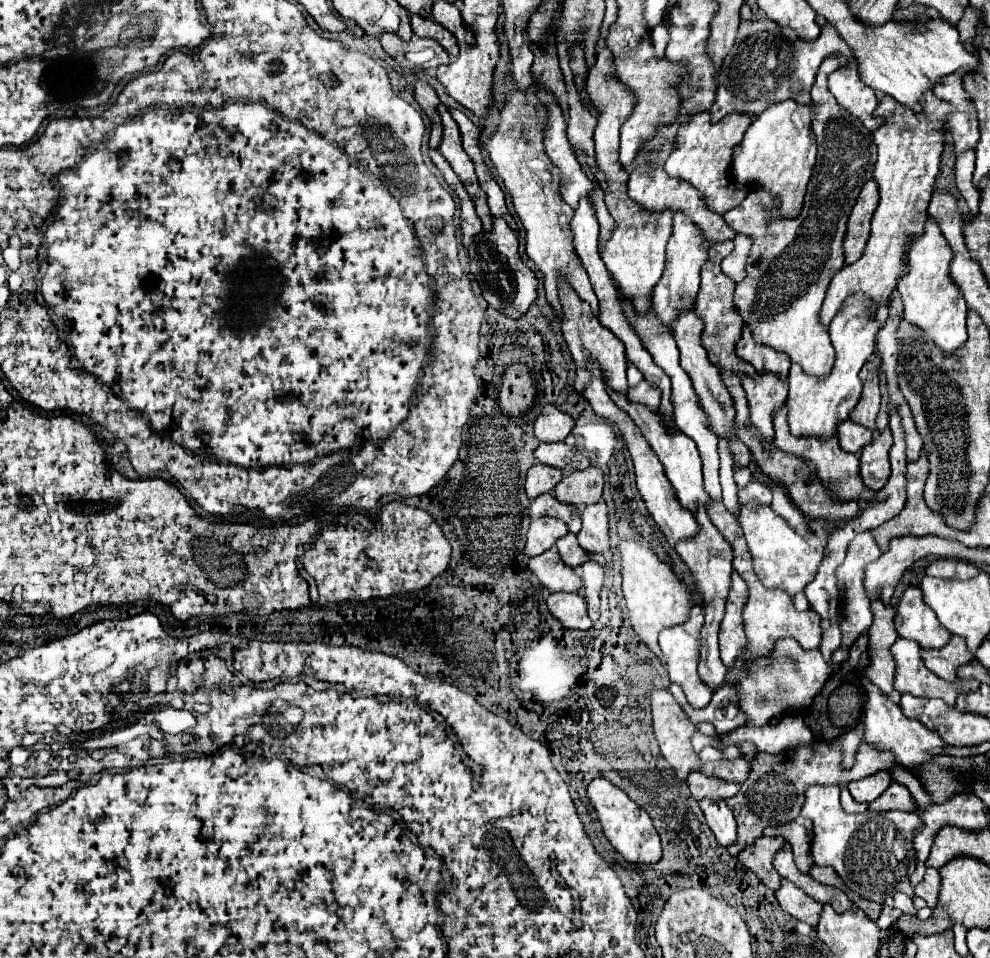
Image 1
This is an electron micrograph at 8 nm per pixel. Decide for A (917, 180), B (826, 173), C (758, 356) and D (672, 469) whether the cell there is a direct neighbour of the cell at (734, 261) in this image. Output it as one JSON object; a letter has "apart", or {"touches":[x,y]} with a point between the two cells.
{"A":"apart","B":{"touches":[748,254]},"C":"apart","D":"apart"}

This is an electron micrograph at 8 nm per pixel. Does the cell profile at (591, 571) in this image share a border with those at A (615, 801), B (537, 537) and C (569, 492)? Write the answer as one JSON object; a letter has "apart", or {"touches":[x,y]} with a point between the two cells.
{"A":"apart","B":"apart","C":"apart"}

